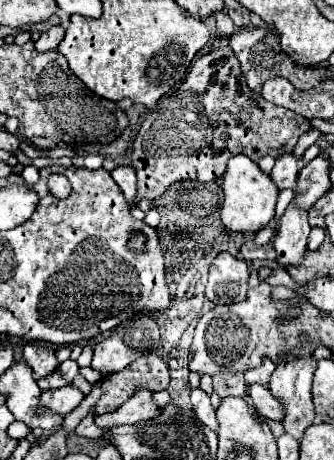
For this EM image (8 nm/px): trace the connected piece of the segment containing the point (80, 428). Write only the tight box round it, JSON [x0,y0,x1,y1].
[75,408,103,439]

